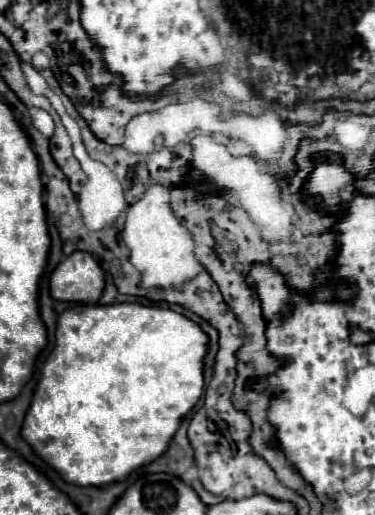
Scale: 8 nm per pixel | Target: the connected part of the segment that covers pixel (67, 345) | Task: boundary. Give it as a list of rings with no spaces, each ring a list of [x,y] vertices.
[[[118,303],[118,305],[76,305],[66,309],[58,317],[58,329],[56,329],[56,347],[50,353],[48,361],[42,367],[42,379],[36,387],[32,405],[26,413],[24,425],[22,425],[22,437],[34,447],[34,451],[48,463],[52,465],[62,479],[74,485],[90,487],[90,485],[110,485],[116,481],[126,479],[134,469],[144,467],[152,461],[156,461],[162,453],[166,453],[174,433],[180,427],[180,421],[184,415],[188,415],[194,405],[200,401],[204,393],[204,357],[208,353],[208,335],[204,329],[184,317],[182,313],[176,313],[172,309],[162,309],[162,307],[146,307],[140,303]]]

